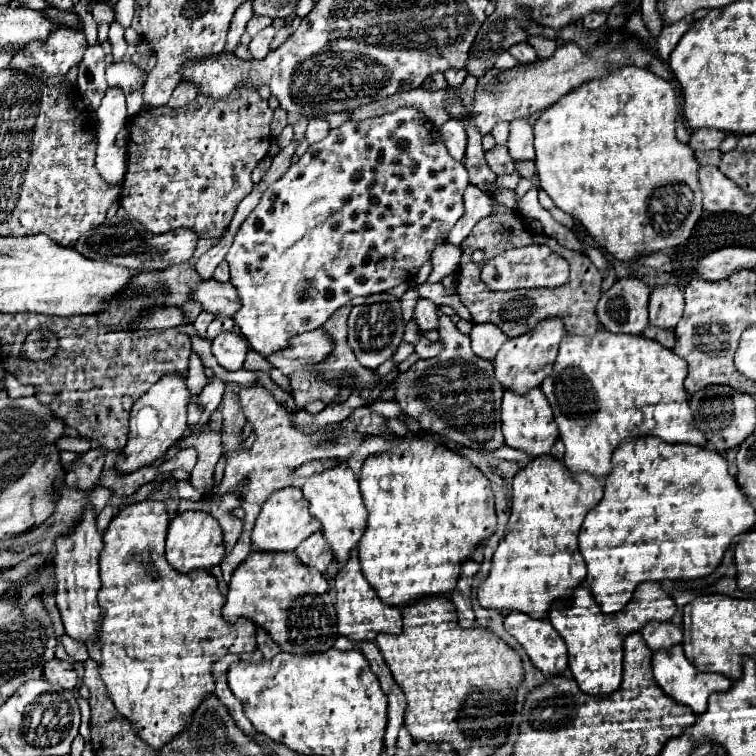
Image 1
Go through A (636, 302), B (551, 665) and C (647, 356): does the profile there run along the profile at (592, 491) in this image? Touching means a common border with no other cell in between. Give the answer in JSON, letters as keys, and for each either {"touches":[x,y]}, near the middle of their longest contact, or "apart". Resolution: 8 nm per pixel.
{"A":"apart","B":{"touches":[525,614]},"C":{"touches":[580,471]}}

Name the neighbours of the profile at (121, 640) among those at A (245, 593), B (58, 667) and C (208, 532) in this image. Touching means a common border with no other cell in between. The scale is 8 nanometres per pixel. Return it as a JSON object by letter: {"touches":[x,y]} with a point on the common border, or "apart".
{"A":{"touches":[237,619]},"B":"apart","C":{"touches":[169,562]}}

